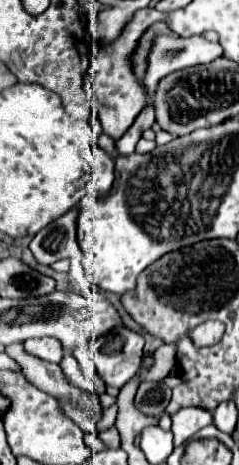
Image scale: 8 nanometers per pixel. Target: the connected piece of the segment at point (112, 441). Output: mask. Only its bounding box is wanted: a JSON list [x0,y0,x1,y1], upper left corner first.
[98,426,120,448]

